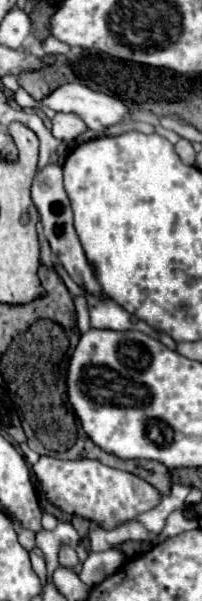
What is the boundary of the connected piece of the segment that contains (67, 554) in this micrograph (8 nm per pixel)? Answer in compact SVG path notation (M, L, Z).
M63 546L61 552L59 552L59 564L65 566L65 568L75 566L75 564L77 564L77 554L75 554L75 550L69 548L69 546Z

